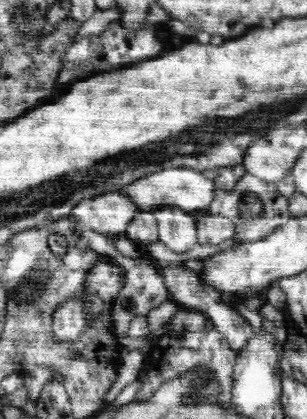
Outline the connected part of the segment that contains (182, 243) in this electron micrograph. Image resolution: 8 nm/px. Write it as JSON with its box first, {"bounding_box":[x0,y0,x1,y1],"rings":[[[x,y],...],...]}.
{"bounding_box":[152,206,198,253],"rings":[[[162,206],[152,211],[157,219],[160,241],[174,253],[186,253],[198,243],[197,221],[176,206]]]}

